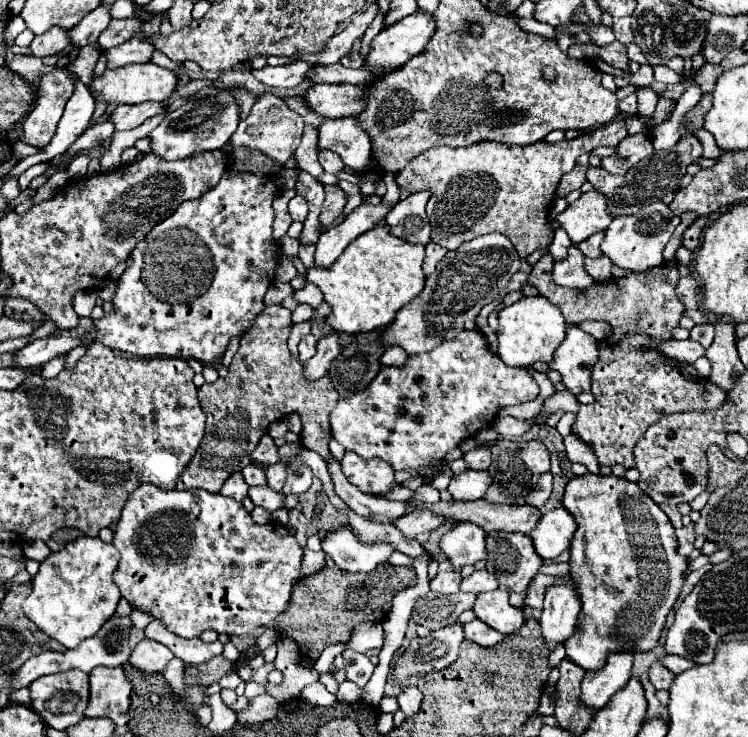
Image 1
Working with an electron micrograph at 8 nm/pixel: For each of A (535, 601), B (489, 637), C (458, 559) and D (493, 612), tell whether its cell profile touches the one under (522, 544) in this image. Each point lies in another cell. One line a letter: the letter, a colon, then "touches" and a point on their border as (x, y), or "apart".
A: touches (527, 590)
B: apart
C: touches (485, 547)
D: touches (508, 599)

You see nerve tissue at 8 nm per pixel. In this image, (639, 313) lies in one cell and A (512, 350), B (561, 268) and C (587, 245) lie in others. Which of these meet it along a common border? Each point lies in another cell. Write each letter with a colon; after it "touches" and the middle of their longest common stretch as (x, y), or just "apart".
A: touches (557, 306)
B: touches (563, 285)
C: apart

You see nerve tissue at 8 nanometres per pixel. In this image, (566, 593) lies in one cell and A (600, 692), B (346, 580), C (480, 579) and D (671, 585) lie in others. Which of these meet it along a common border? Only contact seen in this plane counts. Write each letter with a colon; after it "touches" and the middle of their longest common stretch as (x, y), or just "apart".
A: apart
B: apart
C: apart
D: touches (580, 604)

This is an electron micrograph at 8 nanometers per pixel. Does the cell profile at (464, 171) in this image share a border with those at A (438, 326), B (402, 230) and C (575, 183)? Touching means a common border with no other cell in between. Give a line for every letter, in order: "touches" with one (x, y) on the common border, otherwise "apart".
A: touches (488, 233)
B: touches (425, 210)
C: touches (568, 171)

